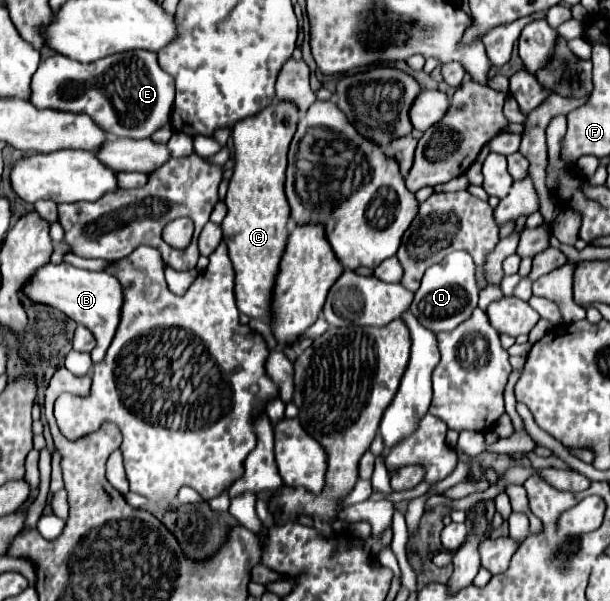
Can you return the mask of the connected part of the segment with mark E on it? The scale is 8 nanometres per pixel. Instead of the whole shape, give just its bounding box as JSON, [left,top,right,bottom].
[28,51,174,139]

